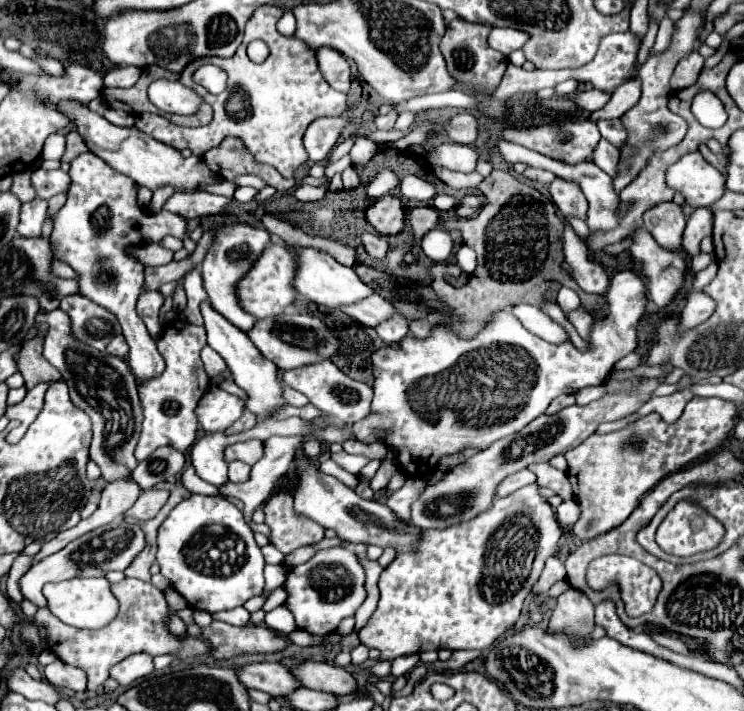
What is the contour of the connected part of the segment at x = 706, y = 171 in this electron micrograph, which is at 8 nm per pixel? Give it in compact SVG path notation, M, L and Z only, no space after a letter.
M697 152L685 154L679 162L669 166L667 184L685 196L685 202L699 208L711 206L723 196L721 172L705 162Z

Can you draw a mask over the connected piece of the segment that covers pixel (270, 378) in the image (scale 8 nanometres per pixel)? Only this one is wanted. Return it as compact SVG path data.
M201 302L201 314L205 320L207 344L225 360L225 364L229 366L229 370L233 374L235 384L247 392L247 396L249 396L247 408L251 412L255 412L259 418L263 418L263 416L269 416L271 412L275 412L277 408L285 406L287 402L281 398L281 384L277 380L277 366L269 360L265 360L261 356L261 352L253 346L253 342L247 338L247 334L243 330L237 330L237 326L233 326L227 318L223 318L219 312L215 312L209 302Z

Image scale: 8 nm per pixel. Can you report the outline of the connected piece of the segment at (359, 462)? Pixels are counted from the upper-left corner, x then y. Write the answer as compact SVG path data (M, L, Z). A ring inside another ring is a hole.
M339 452L339 454L333 454L333 458L331 458L333 462L337 462L343 470L347 470L347 472L351 472L351 474L359 474L361 472L361 468L369 462L369 458L365 458L365 456L343 456L343 452Z

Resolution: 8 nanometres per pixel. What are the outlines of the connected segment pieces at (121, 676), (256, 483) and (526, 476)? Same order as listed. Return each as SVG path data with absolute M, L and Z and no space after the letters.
M135 654L113 666L111 678L117 680L119 686L131 686L133 682L151 672L153 672L153 658L147 654Z
M271 436L267 442L265 442L265 456L263 460L259 460L253 470L251 470L251 478L245 482L245 484L225 484L221 488L221 494L225 496L235 496L239 498L243 504L245 504L245 521L247 524L251 524L251 512L259 506L263 506L263 502L271 496L275 484L281 480L281 476L293 466L293 460L297 456L297 450L301 448L303 444L303 436Z
M521 470L521 472L517 472L517 474L509 476L509 478L505 478L505 480L499 484L497 494L499 494L499 498L501 498L501 496L507 496L507 494L511 494L511 492L515 492L515 490L527 486L527 484L533 484L533 482L535 482L535 474L533 474L531 470Z

